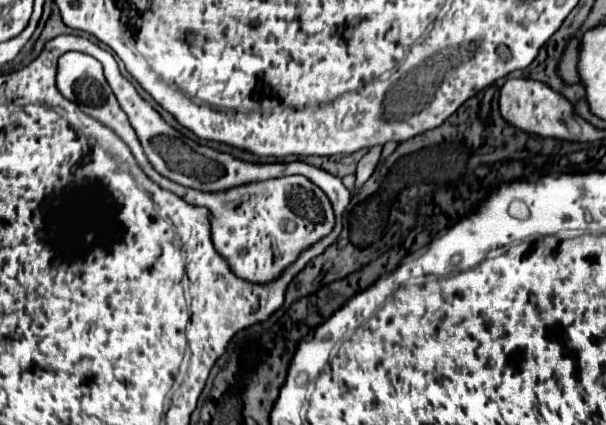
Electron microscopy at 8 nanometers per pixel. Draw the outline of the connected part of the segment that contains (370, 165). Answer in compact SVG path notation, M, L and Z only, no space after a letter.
M381 146L370 148L367 154L360 160L356 169L356 181L351 191L352 195L360 194L363 185L371 177L382 152Z

